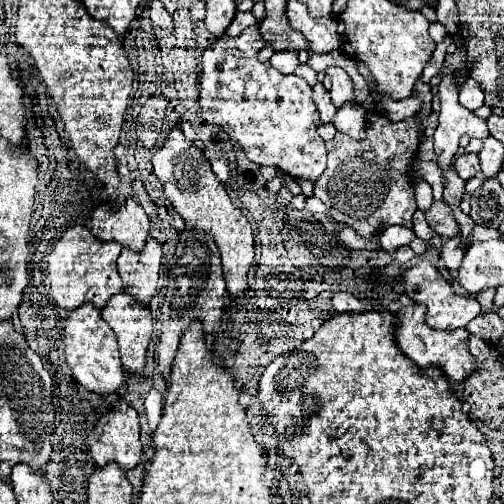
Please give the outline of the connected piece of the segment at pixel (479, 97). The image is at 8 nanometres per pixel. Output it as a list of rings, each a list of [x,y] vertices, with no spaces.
[[[467,78],[467,84],[459,90],[459,102],[467,110],[477,110],[483,106],[483,90],[479,88],[479,84],[473,78]]]

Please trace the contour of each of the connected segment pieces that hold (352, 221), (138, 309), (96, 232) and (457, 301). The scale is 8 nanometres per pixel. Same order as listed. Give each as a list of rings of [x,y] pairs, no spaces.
[[[369,112],[367,120],[367,140],[351,140],[343,136],[343,132],[337,132],[331,142],[325,143],[328,152],[325,172],[335,172],[335,178],[325,180],[325,176],[321,176],[315,182],[315,196],[337,222],[351,226],[363,238],[373,238],[375,232],[393,224],[413,228],[411,216],[417,204],[409,166],[419,148],[423,124],[419,116],[389,122],[389,118],[379,112]]]
[[[119,292],[111,296],[101,314],[117,336],[123,366],[129,368],[129,372],[139,374],[145,366],[145,350],[154,330],[155,320],[149,308],[137,304],[127,292]]]
[[[127,196],[119,210],[99,204],[91,214],[91,232],[99,240],[117,240],[131,250],[139,250],[149,236],[149,218],[137,200]]]
[[[421,260],[419,266],[405,270],[403,276],[405,276],[405,292],[407,292],[407,296],[427,308],[425,322],[431,328],[435,328],[435,330],[465,328],[479,314],[479,310],[481,310],[481,306],[479,306],[479,302],[475,298],[457,294],[453,290],[453,286],[441,276],[441,272],[429,260]]]

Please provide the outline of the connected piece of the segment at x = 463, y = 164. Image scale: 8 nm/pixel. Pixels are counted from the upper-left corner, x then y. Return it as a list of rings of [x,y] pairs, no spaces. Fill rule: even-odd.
[[[461,154],[461,156],[457,156],[457,160],[455,160],[455,170],[457,170],[457,174],[459,174],[463,180],[469,180],[469,178],[477,176],[477,174],[481,172],[477,154]]]

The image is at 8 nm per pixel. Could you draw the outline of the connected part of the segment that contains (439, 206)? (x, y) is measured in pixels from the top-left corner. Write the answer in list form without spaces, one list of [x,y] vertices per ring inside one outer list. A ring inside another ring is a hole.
[[[433,202],[431,208],[425,210],[425,220],[443,238],[459,236],[459,226],[453,218],[451,208],[445,202]]]

